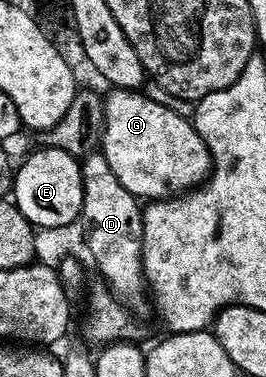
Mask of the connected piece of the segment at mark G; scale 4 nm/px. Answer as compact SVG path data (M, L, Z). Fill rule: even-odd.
M113 88L112 94L104 97L104 135L102 152L106 163L118 175L118 183L126 187L138 199L163 199L169 195L180 195L201 184L209 176L212 154L198 135L191 120L175 114L170 107L156 103L143 92Z

